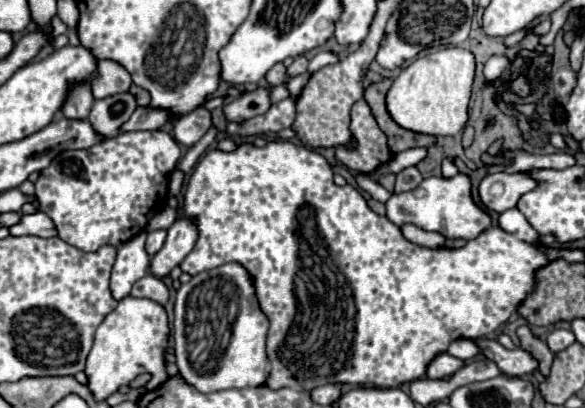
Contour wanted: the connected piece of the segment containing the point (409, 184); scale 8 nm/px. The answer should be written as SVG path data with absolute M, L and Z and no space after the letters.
M406 168L406 170L402 170L396 176L396 188L394 188L394 192L414 190L420 182L422 182L422 174L418 172L418 168Z

